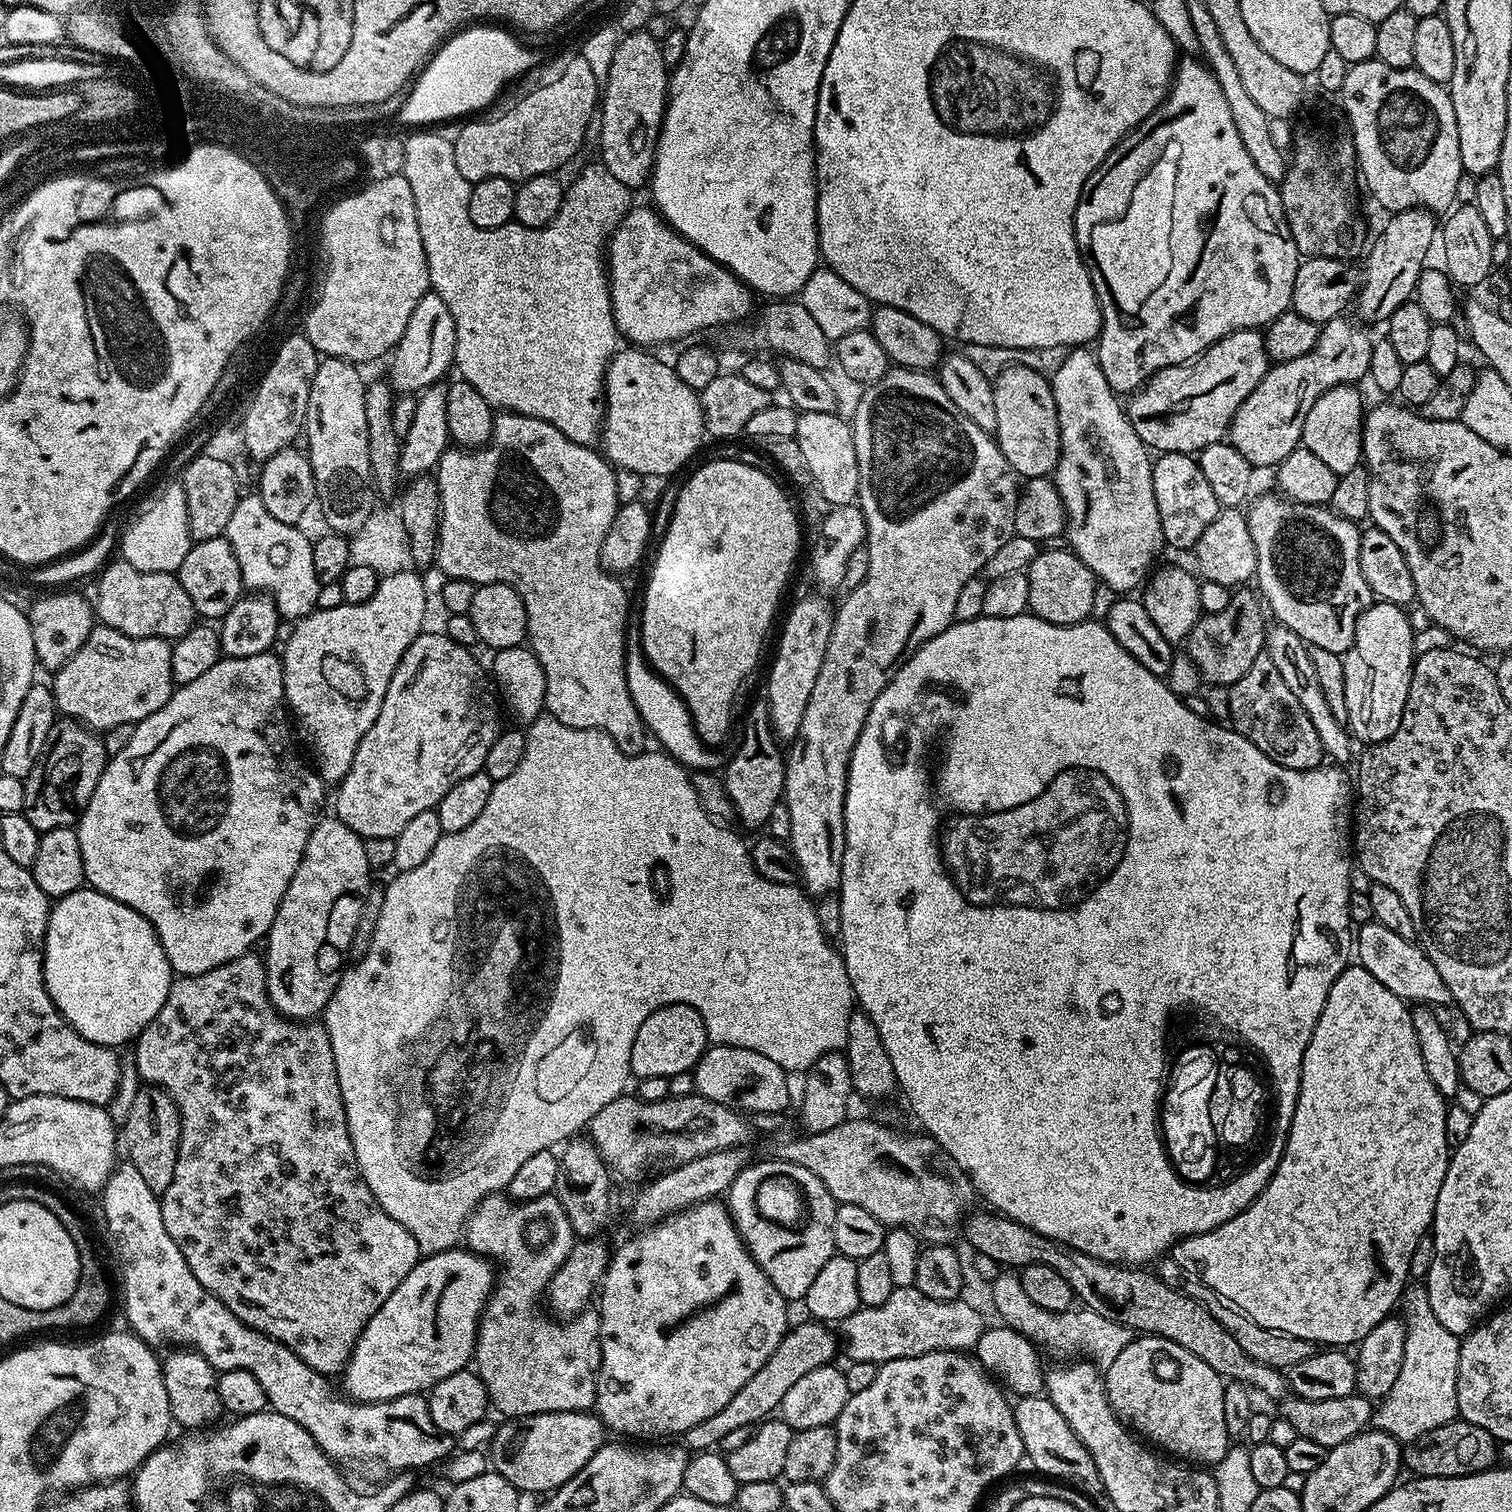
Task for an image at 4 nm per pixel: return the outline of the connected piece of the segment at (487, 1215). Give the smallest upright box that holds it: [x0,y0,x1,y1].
[462,1194,600,1418]

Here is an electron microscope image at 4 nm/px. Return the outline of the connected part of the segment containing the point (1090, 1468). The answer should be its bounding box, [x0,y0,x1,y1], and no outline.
[1012,1395,1102,1498]

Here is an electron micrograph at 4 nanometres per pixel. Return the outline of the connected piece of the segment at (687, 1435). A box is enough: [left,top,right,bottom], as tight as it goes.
[682,1323,838,1453]

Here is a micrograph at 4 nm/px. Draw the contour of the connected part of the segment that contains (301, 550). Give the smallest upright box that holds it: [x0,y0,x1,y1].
[224,494,320,622]

